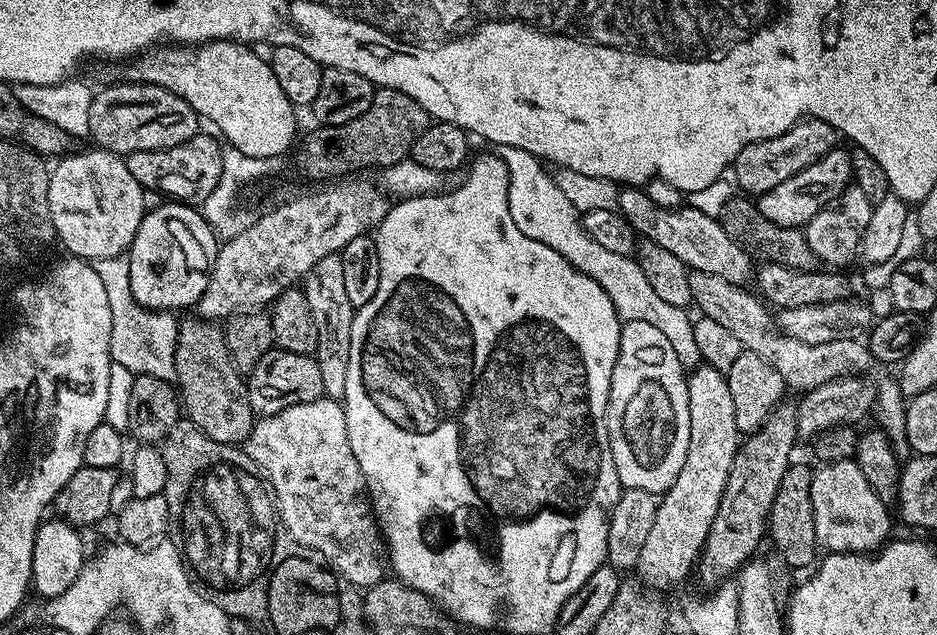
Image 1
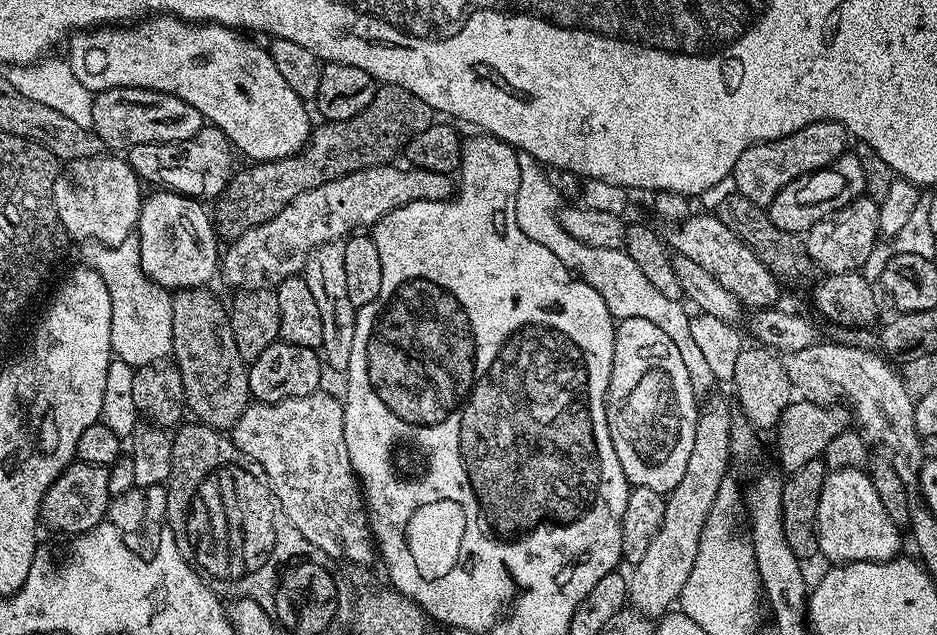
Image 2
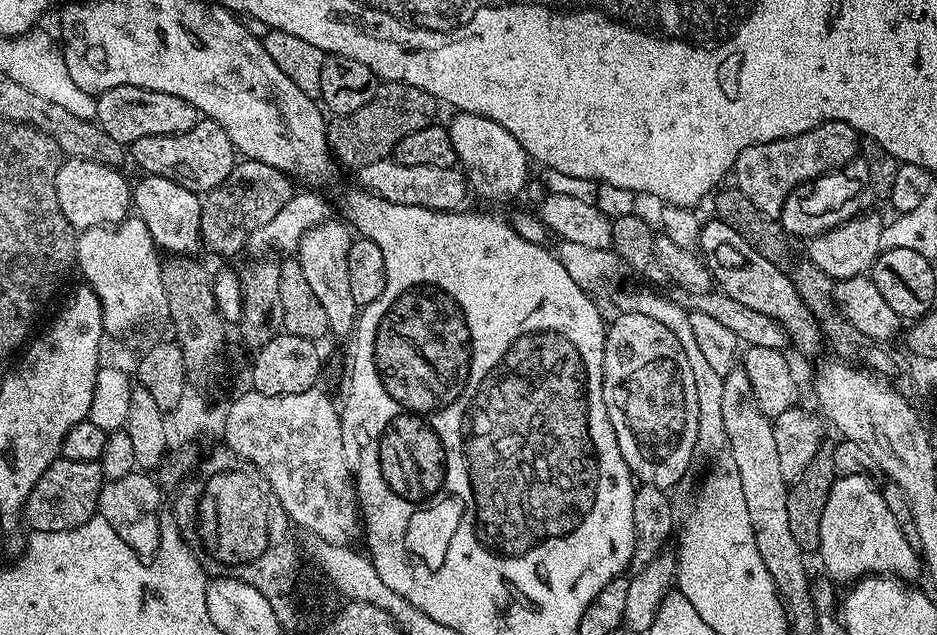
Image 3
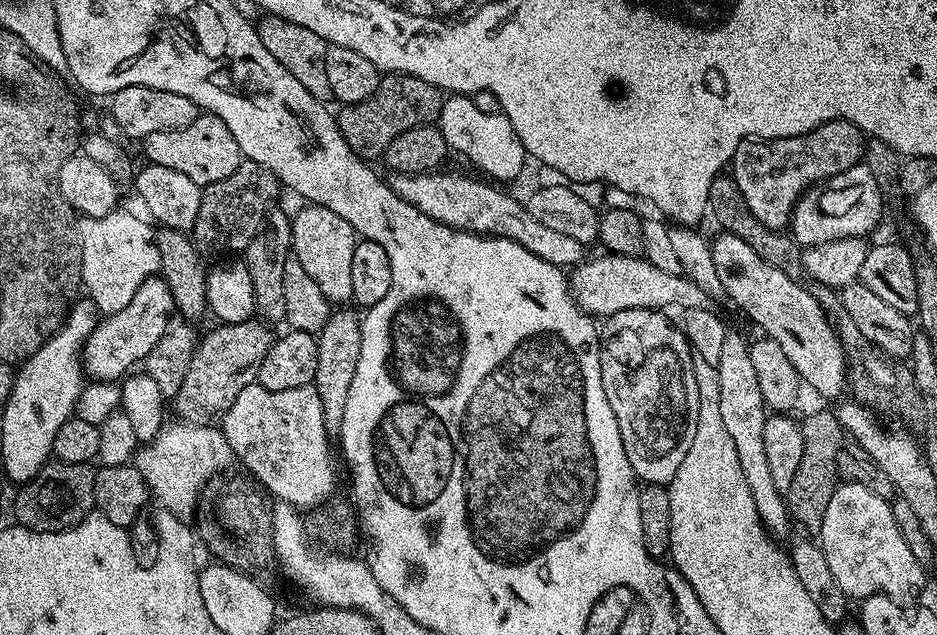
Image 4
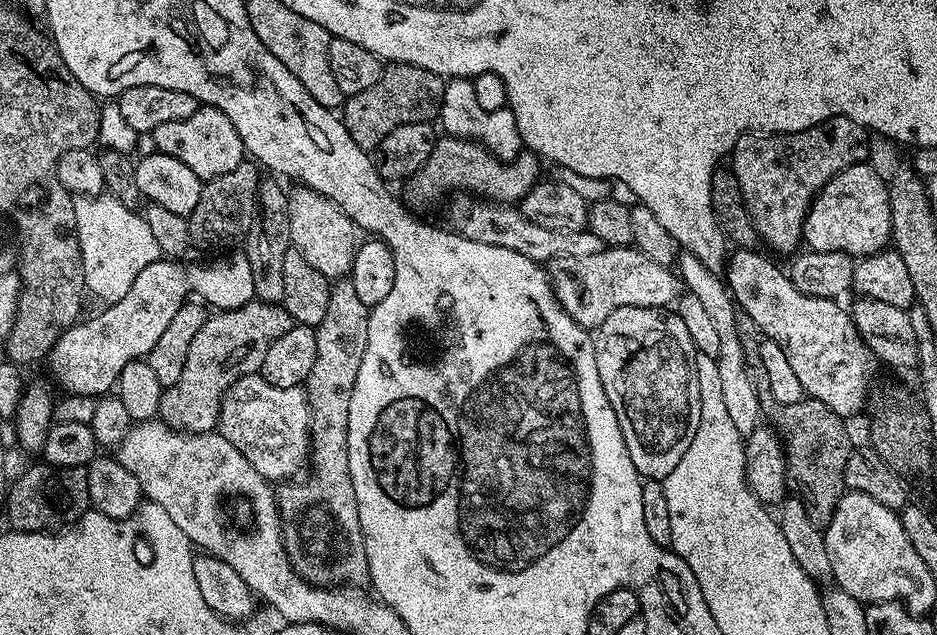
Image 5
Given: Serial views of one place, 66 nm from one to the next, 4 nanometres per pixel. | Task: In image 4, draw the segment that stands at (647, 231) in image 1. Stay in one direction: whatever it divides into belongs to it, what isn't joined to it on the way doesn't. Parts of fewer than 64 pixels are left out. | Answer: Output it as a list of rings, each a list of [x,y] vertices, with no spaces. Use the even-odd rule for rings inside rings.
[[[724,232],[717,240],[711,241],[712,257],[714,258],[714,270],[718,270],[718,278],[724,287],[724,296],[732,299],[758,327],[767,339],[778,342],[782,346],[786,358],[794,365],[794,370],[798,370],[801,381],[808,384],[820,396],[832,400],[843,388],[846,388],[846,377],[848,376],[848,361],[844,359],[844,347],[838,338],[835,328],[832,327],[831,320],[824,312],[824,307],[816,301],[815,295],[811,291],[807,292],[799,283],[795,276],[789,276],[778,266],[770,266],[766,258],[758,258],[754,250],[742,238],[734,234]]]

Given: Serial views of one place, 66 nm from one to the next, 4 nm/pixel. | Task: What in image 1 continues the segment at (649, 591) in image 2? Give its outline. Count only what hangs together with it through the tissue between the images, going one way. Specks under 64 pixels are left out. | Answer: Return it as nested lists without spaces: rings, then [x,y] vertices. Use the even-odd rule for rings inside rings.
[[[701,363],[691,369],[687,382],[690,446],[686,446],[686,462],[682,462],[678,478],[674,478],[671,486],[659,497],[654,527],[642,545],[642,554],[635,566],[639,579],[649,589],[661,594],[667,593],[667,588],[678,587],[699,561],[714,514],[718,514],[718,502],[722,502],[722,490],[726,490],[726,478],[730,478],[730,466],[734,466],[736,450],[742,440],[738,422],[734,422],[734,402],[730,398],[727,375],[714,366]]]

